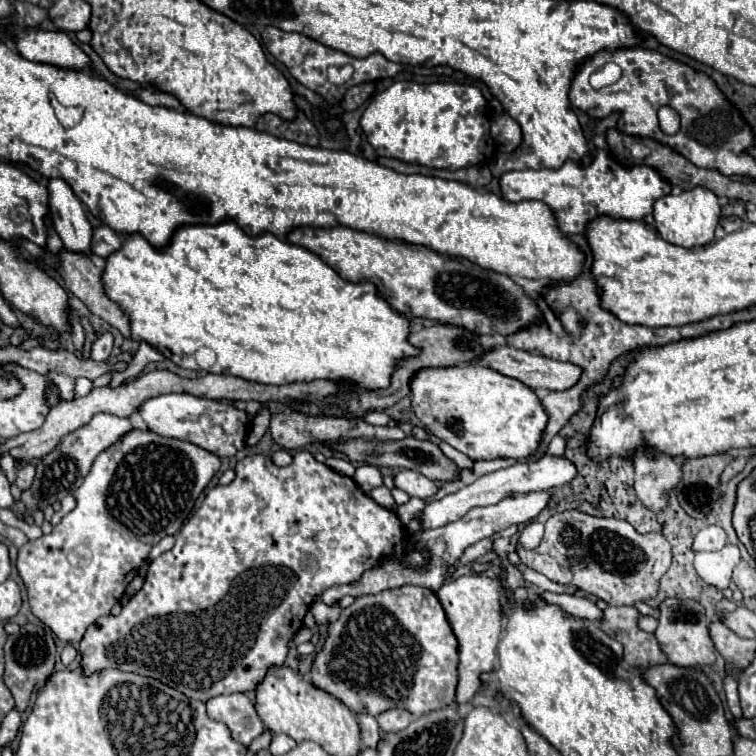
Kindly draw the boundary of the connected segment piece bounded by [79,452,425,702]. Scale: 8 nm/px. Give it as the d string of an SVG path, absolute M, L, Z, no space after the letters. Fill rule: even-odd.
M297 452L293 456L293 462L285 468L275 466L269 456L261 456L261 454L247 456L247 458L239 460L235 466L235 480L227 486L211 488L209 494L205 496L205 500L201 502L199 510L193 514L193 518L189 518L189 522L175 536L175 546L171 550L163 552L161 556L157 556L149 564L143 588L123 604L121 614L119 616L101 616L95 624L91 624L87 628L85 636L79 642L83 674L89 676L89 674L105 670L105 668L135 672L141 676L161 680L167 686L181 690L185 696L189 696L193 700L201 700L201 702L207 702L209 698L219 696L219 694L255 690L263 682L269 668L283 666L285 656L287 656L287 642L293 634L297 634L301 630L303 616L305 616L307 608L315 602L315 598L319 594L323 594L329 586L345 584L345 582L353 582L353 578L361 578L361 574L365 570L369 570L369 566L373 566L373 562L377 562L385 554L391 554L391 556L405 554L405 562L413 562L413 566L421 566L421 562L425 562L421 558L421 554L417 554L409 548L409 534L401 526L397 514L383 508L383 506L377 506L377 502L373 502L365 492L361 492L349 476L337 474L329 466L319 464L309 452Z

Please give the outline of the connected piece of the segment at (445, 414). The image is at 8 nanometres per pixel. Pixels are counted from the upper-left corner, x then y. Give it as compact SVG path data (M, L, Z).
M475 364L421 368L411 380L411 408L429 434L451 444L471 460L527 458L541 442L547 412L523 382Z

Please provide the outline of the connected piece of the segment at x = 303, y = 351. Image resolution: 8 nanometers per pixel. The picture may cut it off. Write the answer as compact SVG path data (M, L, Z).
M233 220L219 222L217 226L203 226L203 224L179 226L171 242L163 248L151 246L141 234L127 234L121 248L105 258L101 284L107 298L119 304L119 308L129 314L131 338L135 342L147 342L155 350L159 350L163 356L167 356L167 350L169 350L169 358L177 366L200 373L233 374L239 378L249 378L251 382L275 384L275 386L281 386L285 382L311 382L313 378L357 378L361 386L369 386L369 390L377 390L381 386L389 386L389 370L393 370L393 362L397 362L397 358L403 358L405 354L413 354L413 350L409 350L409 342L405 342L409 334L409 322L403 316L399 316L377 294L371 282L363 282L363 284L347 282L331 266L327 266L321 258L317 258L317 254L305 250L303 246L283 242L271 232L265 232L261 236L249 236Z

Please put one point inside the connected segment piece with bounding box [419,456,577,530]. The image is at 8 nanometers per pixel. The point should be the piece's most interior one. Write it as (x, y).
(548, 472)

